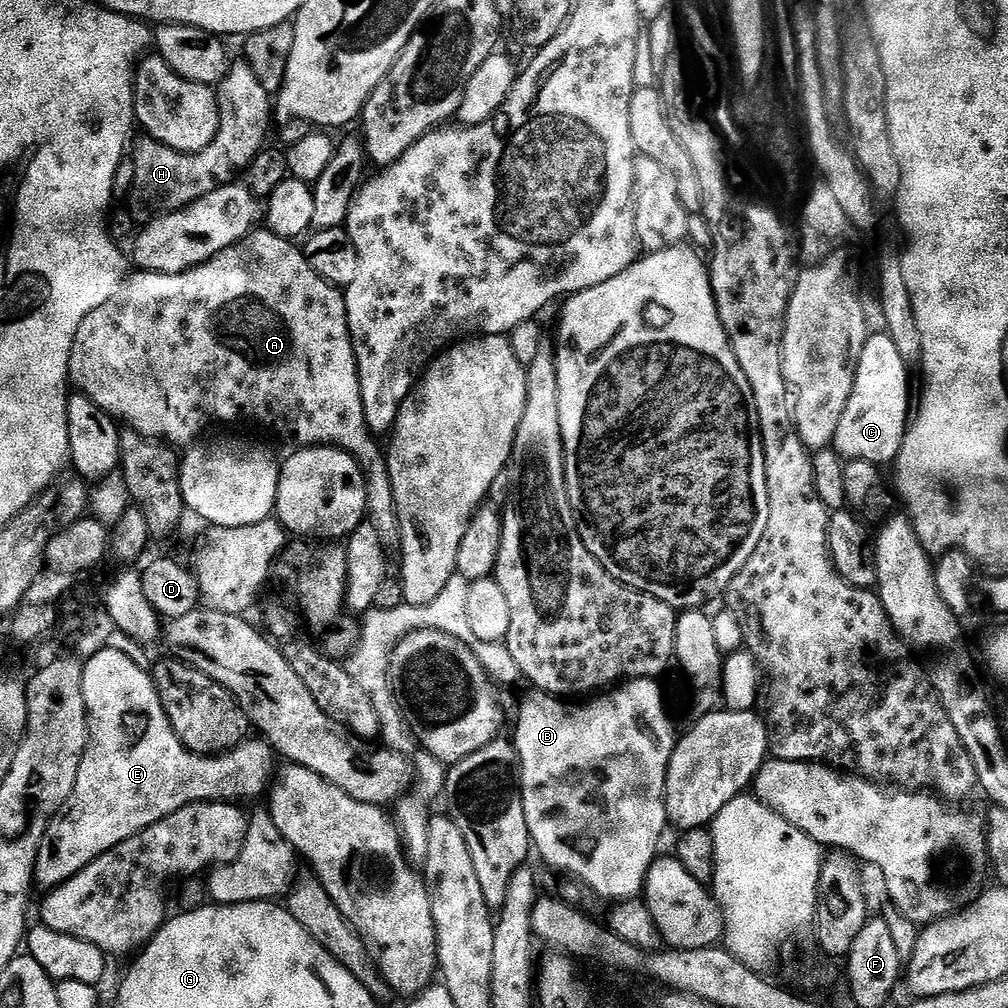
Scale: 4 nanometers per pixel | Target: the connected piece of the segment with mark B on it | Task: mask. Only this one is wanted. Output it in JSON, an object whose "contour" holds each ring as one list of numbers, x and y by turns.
{"contour":[[655,679,629,680,621,683,615,690,605,691,603,694,585,699,583,702,565,702,563,699,549,696,546,692,532,690,520,704,520,718,516,722,514,743,516,752,520,756,520,789,524,795,526,826,532,835,535,851,538,856,540,852,541,858,550,867,565,868,570,875,577,876,581,880,581,882,579,881,581,885,589,884,594,891,601,892,604,896,632,896,635,892,637,895,643,889,644,880,661,851,661,849,659,850,660,839,664,836,664,828,669,827,664,805,664,791,666,790,670,758,676,748,678,731,676,732,671,718,668,717,668,708,664,705,664,692,656,684,659,683]]}

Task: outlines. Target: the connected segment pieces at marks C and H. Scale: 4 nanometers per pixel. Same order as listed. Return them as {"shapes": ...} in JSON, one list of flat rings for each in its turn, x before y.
{"shapes":[[[885,332,871,333,863,346,855,372,853,389,840,416,832,448,843,461,860,460,877,466,893,463,901,452,902,442,910,423,910,410,904,404,910,400,908,388,908,364,898,354,898,350]],[[233,63,229,67,218,85,218,99,218,134,206,150,179,152,147,134,141,135,141,140,131,145,130,158,134,162,136,184,132,188,130,204,141,217,152,218,157,214,178,211,211,191,233,183,238,177,236,175,239,172,241,175,265,147,268,123,274,120,274,100,269,92,262,90,262,82,258,82,248,63]]]}

